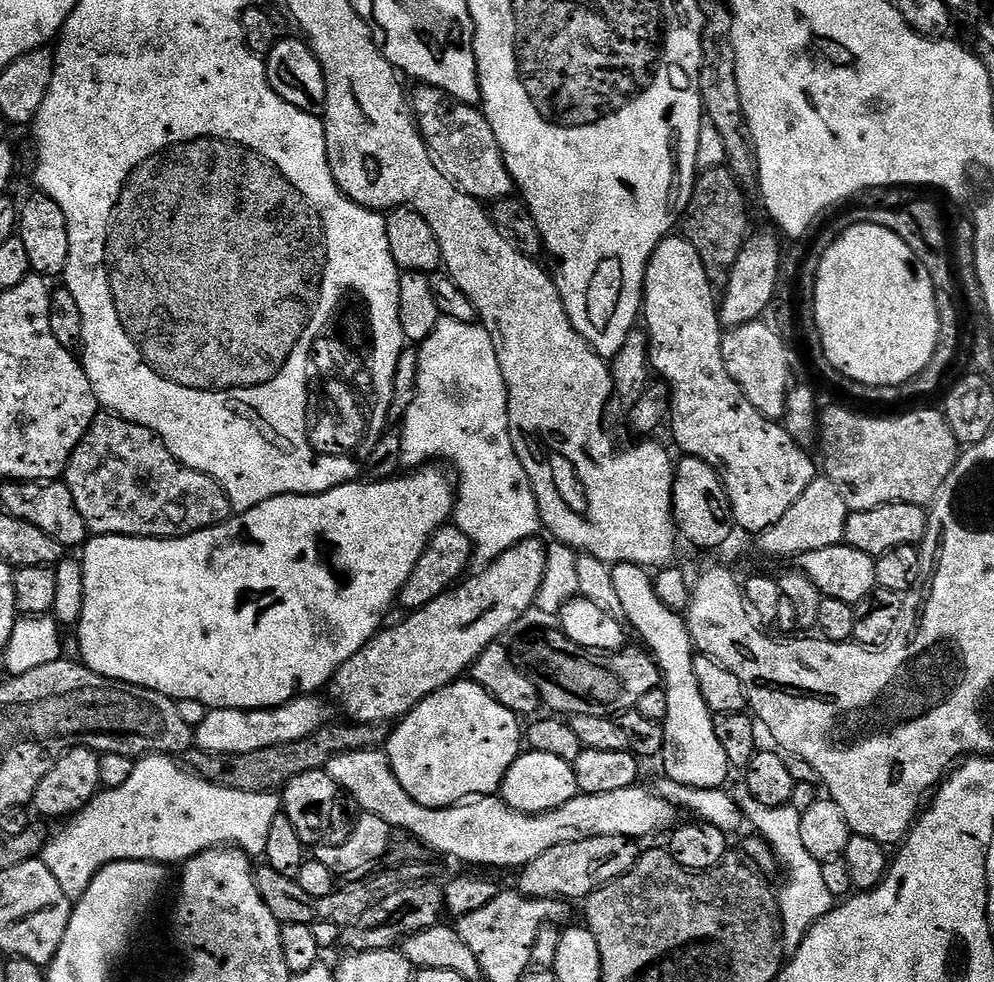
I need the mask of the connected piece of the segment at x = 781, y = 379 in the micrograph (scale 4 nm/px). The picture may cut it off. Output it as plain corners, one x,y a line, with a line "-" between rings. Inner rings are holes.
758,319
725,331
722,342
722,362
726,362
726,370
730,374
730,378
734,378
734,382
738,382
742,394
746,394
746,398
750,398
753,406
769,420
779,421
788,410
788,393
790,385
793,383
793,381
791,382
792,360
788,357
787,346
784,345
785,337
771,323
769,323
770,325
764,323
763,319

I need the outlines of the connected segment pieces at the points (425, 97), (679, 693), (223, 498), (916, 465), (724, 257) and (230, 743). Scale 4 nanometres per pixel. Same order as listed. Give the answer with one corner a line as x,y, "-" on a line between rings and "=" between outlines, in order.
420,84
417,89
417,92
413,91
410,96
412,111
416,114
416,125
420,128
420,133
424,135
428,153
438,167
460,189
478,201
495,202
511,197
514,192
512,175
506,166
502,150
498,146
498,138
494,138
494,130
485,118
483,111
479,107
455,100
453,96
446,94
441,88
435,88
430,84
=
615,565
613,576
623,606
623,617
629,627
632,626
640,634
643,645
652,653
660,668
662,687
667,694
668,714
663,722
664,744
660,755
665,777
691,788
721,789
729,781
728,774
731,774
732,767
726,752
719,745
712,720
714,714
706,706
698,678
694,675
695,644
685,617
670,610
658,598
653,577
640,565
=
115,414
97,415
92,429
74,450
62,479
70,494
74,494
74,502
89,533
98,536
143,536
153,540
170,540
213,528
233,515
228,495
221,490
217,480
181,464
164,441
149,428
123,420
=
828,408
819,413
818,416
818,449
824,455
824,464
822,460
823,475
828,477
834,486
838,486
838,494
846,498
846,506
849,512
861,512
862,510
874,510
878,506
887,504
919,504
921,506
931,505
932,501
940,492
940,487
946,482
946,478
954,470
956,461
962,455
962,445
957,440
954,430
946,422
943,411
932,408
920,408
917,412
908,412
905,416
863,416
860,412
851,412
848,408
=
727,166
701,171
688,203
688,211
682,220
684,239
691,242
694,250
698,250
710,282
720,290
728,287
728,276
744,248
744,241
750,235
748,200
743,191
745,189
740,181
=
312,694
297,696
277,708
213,708
206,714
202,723
195,725
194,744
199,751
214,754
250,754
250,750
266,750
270,746
278,746
286,742
298,742
318,729
325,727
328,712
324,704

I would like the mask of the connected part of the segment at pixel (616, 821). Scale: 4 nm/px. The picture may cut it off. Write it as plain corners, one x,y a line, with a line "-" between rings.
353,750
346,754
342,754
341,756
335,756
335,758
329,762
326,771
330,778
334,778
334,782
340,784
341,789
343,789
347,795
349,792
349,794
356,799
356,804
360,807
359,811
361,813
369,812
370,814
374,814
378,818
385,820
393,830
401,828
410,833
411,836
417,836
425,846
432,849
433,853
440,855
441,852
444,856
453,856
454,859
461,860
464,864
485,864
488,868
513,868
513,870
519,870
527,866
530,862
534,862
534,858
546,854
546,850
554,850
554,846
562,846
563,844
569,844
570,842
578,842
579,840
585,840
586,838
598,838
599,836
627,836
629,838
641,838
640,836
652,836
655,832
665,831
664,833
667,833
669,830
675,829
678,824
678,819
676,820
676,811
678,811
677,805
673,803
673,801
665,800
663,796
657,794
655,791
652,791
653,793
647,792
646,789
640,788
641,786
633,786
626,790
614,790
610,794
590,794
589,796
577,794
570,802
566,802
562,806
558,806
549,812
519,812
510,807
503,798
496,794
465,800
461,803
452,805
451,808
427,808
418,802
414,802
414,798
410,798
410,794
406,794
406,790
402,790
402,782
398,782
398,778
394,778
394,770
390,766
388,757
383,751
359,752
359,750

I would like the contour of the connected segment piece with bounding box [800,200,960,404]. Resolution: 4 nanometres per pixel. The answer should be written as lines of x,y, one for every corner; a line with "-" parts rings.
920,200
917,204
912,204
909,208
900,208
895,212
892,208
856,208
845,220
836,220
833,224
828,224
820,232
820,237
812,244
812,257
804,264
804,277
800,280
800,296
805,302
816,299
816,271
826,254
826,250
840,237
848,228
849,224
877,224
902,238
906,246
916,255
917,261
930,274
933,284
936,285
940,306
940,337
936,343
936,349
932,355
930,371
921,374
914,380
909,380
907,384
895,384
894,386
870,386
862,382
854,382
846,378
832,365
830,358
824,356
822,338
816,334
812,336
812,360
816,363
816,368
832,384
837,384
848,396
853,396
856,400
865,400
868,404
896,404
899,400
908,400
911,396
920,396
927,388
932,388
948,372
948,367
952,364
952,359
956,356
956,347
960,344
960,316
956,313
956,304
952,301
952,282
954,286
954,260
950,255
950,240
944,237
944,220
940,217
940,212
928,200

